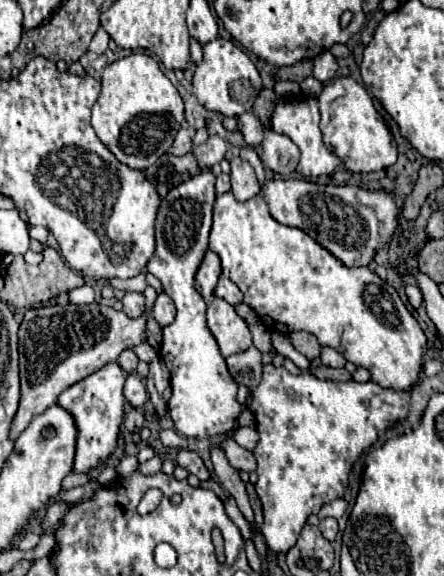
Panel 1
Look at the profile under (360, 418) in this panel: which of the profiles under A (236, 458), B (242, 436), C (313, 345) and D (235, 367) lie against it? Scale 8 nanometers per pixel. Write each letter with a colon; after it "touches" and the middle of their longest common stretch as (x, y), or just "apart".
A: touches (255, 459)
B: touches (258, 437)
C: apart
D: touches (260, 378)

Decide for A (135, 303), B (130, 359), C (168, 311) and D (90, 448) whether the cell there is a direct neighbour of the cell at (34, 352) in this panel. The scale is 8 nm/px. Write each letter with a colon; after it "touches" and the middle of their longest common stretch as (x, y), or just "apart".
A: touches (141, 314)
B: touches (123, 351)
C: touches (153, 304)
D: touches (83, 378)

